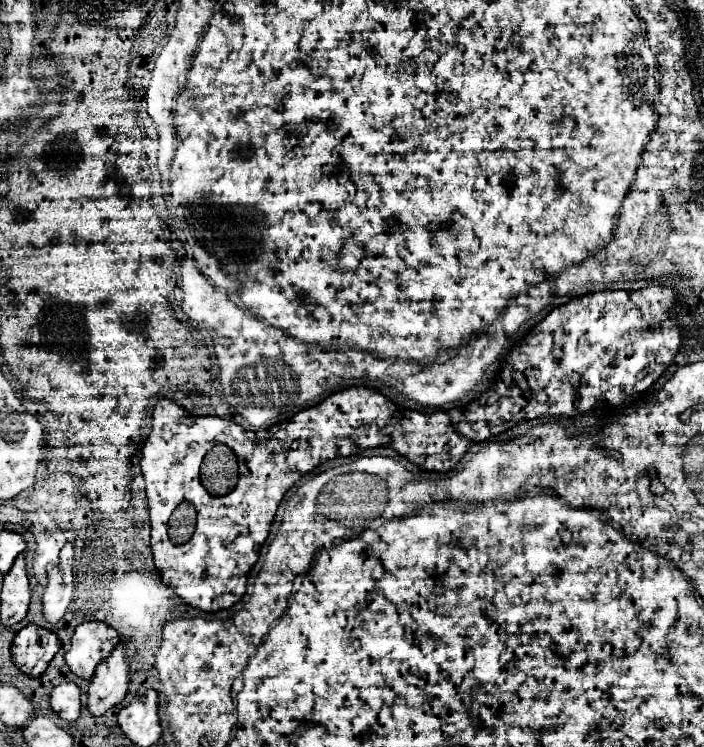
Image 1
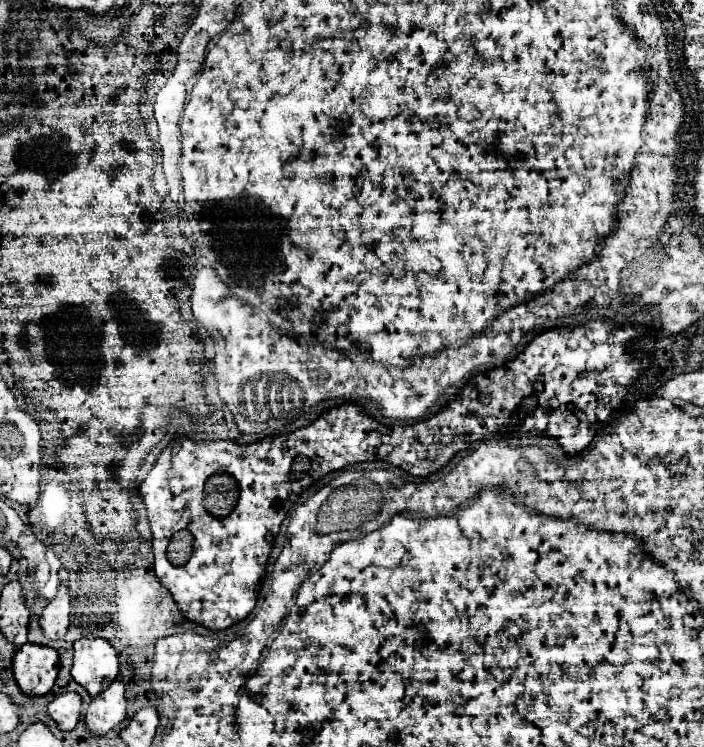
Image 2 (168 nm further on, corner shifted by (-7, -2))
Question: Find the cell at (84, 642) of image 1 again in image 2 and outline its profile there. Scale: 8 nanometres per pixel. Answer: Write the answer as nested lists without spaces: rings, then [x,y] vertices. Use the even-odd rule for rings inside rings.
[[[82,637],[74,643],[72,677],[92,697],[102,693],[118,677],[118,653],[104,637]]]

